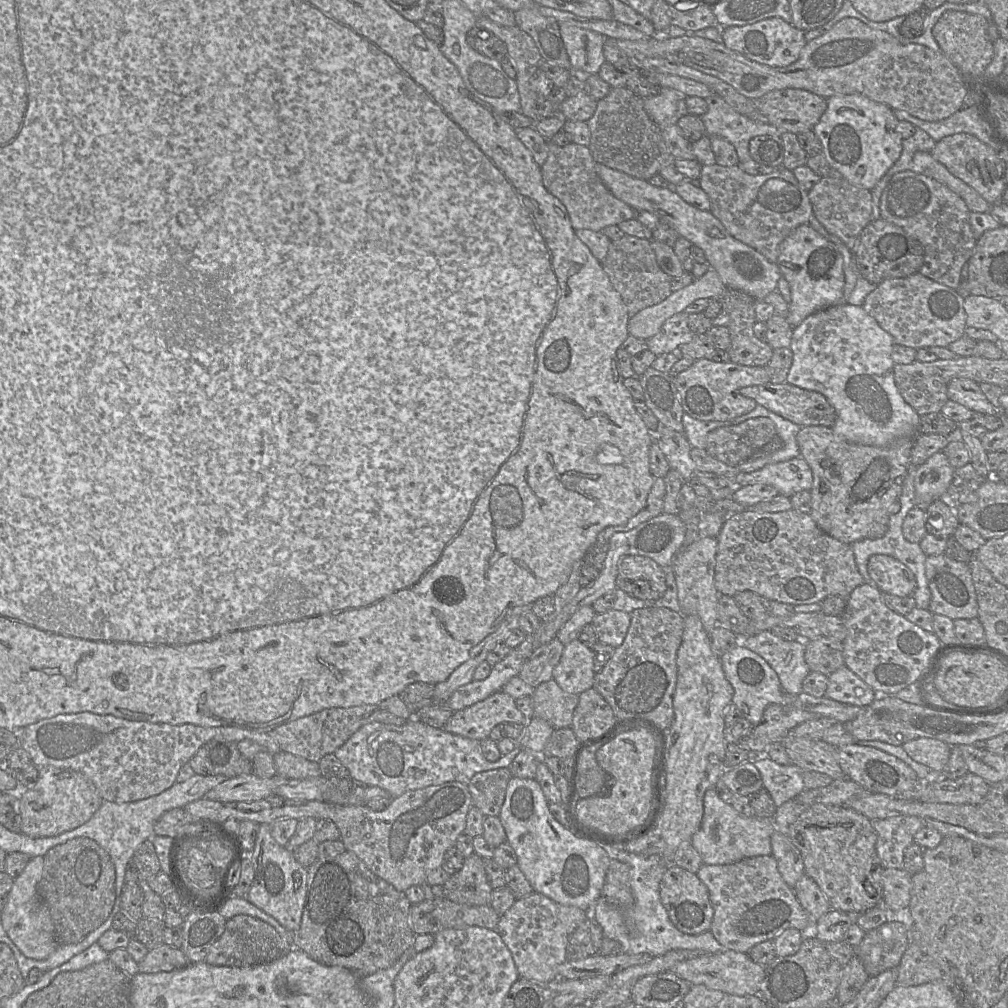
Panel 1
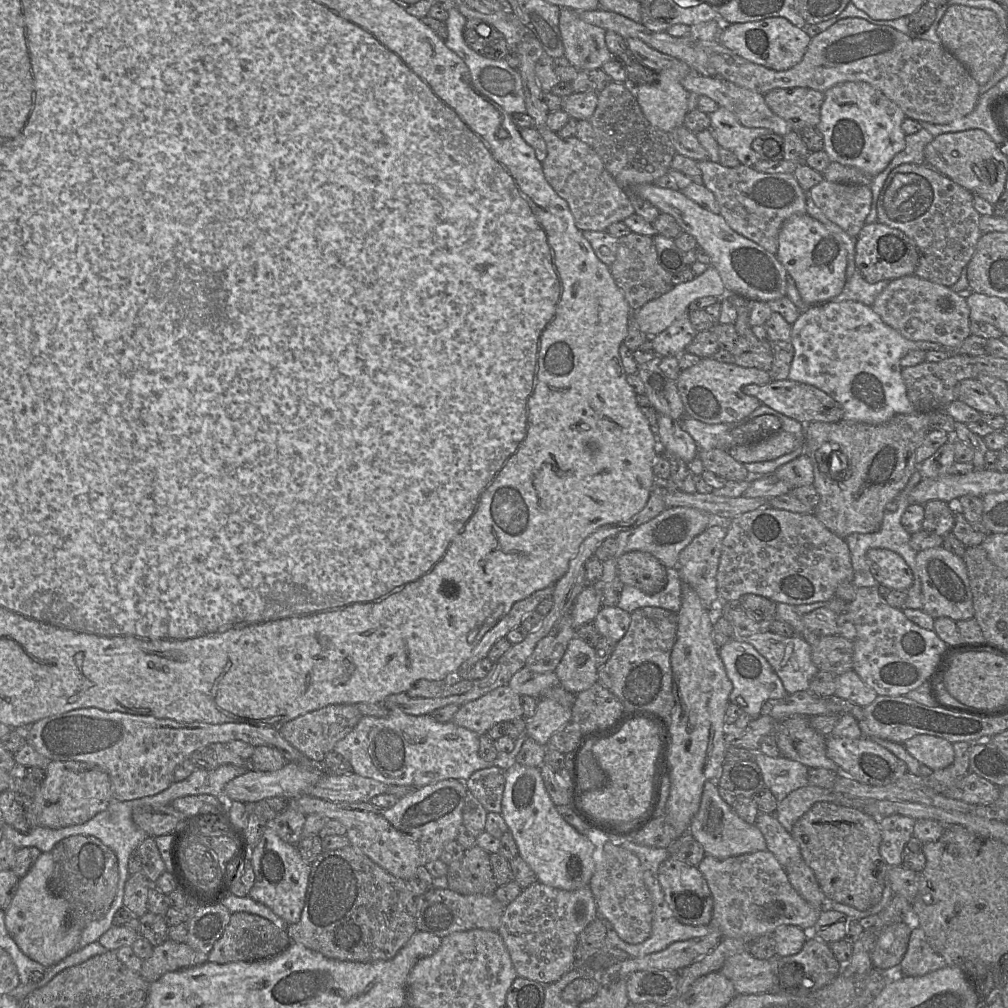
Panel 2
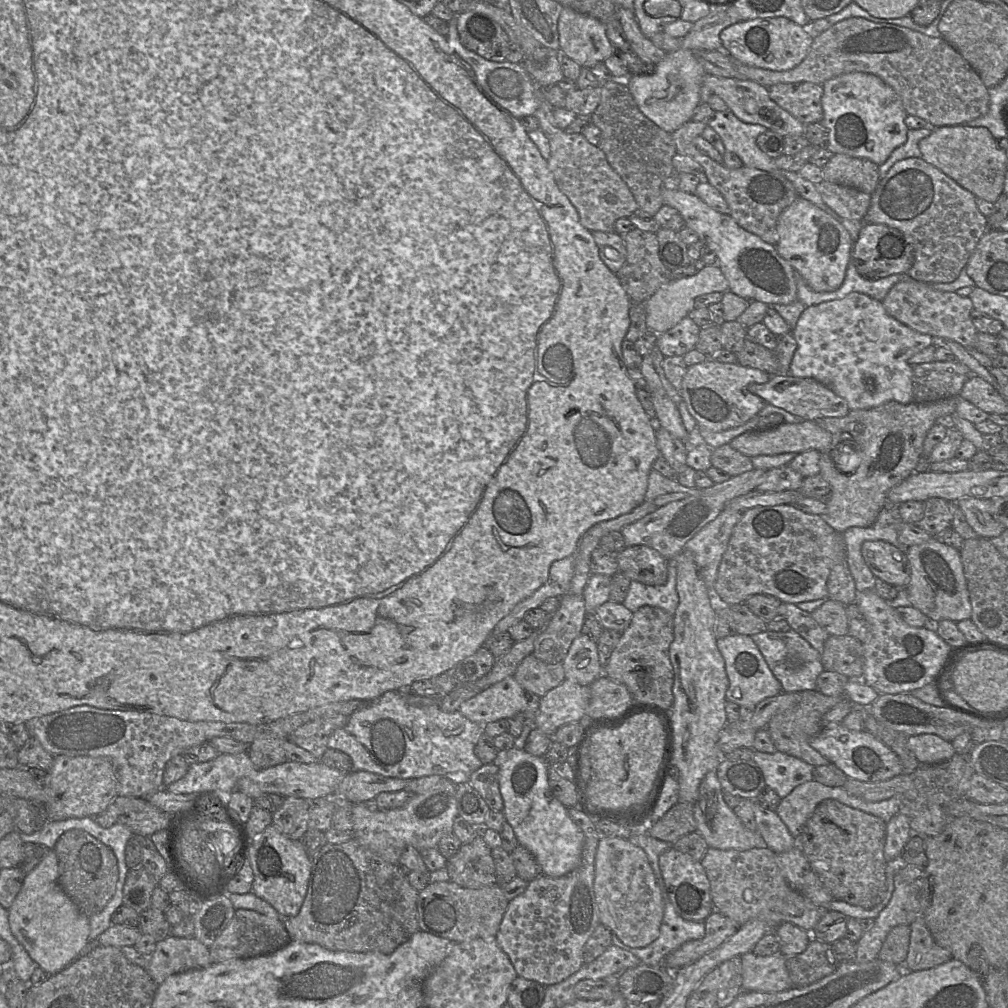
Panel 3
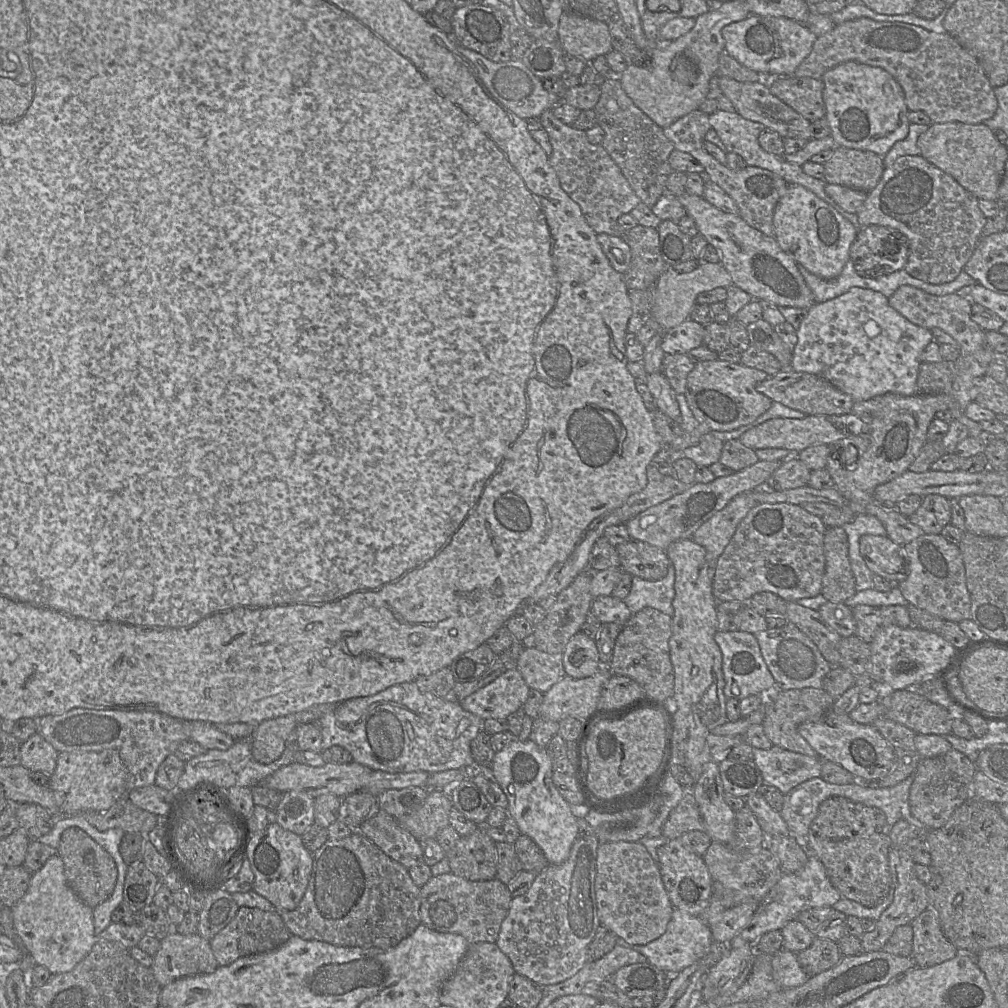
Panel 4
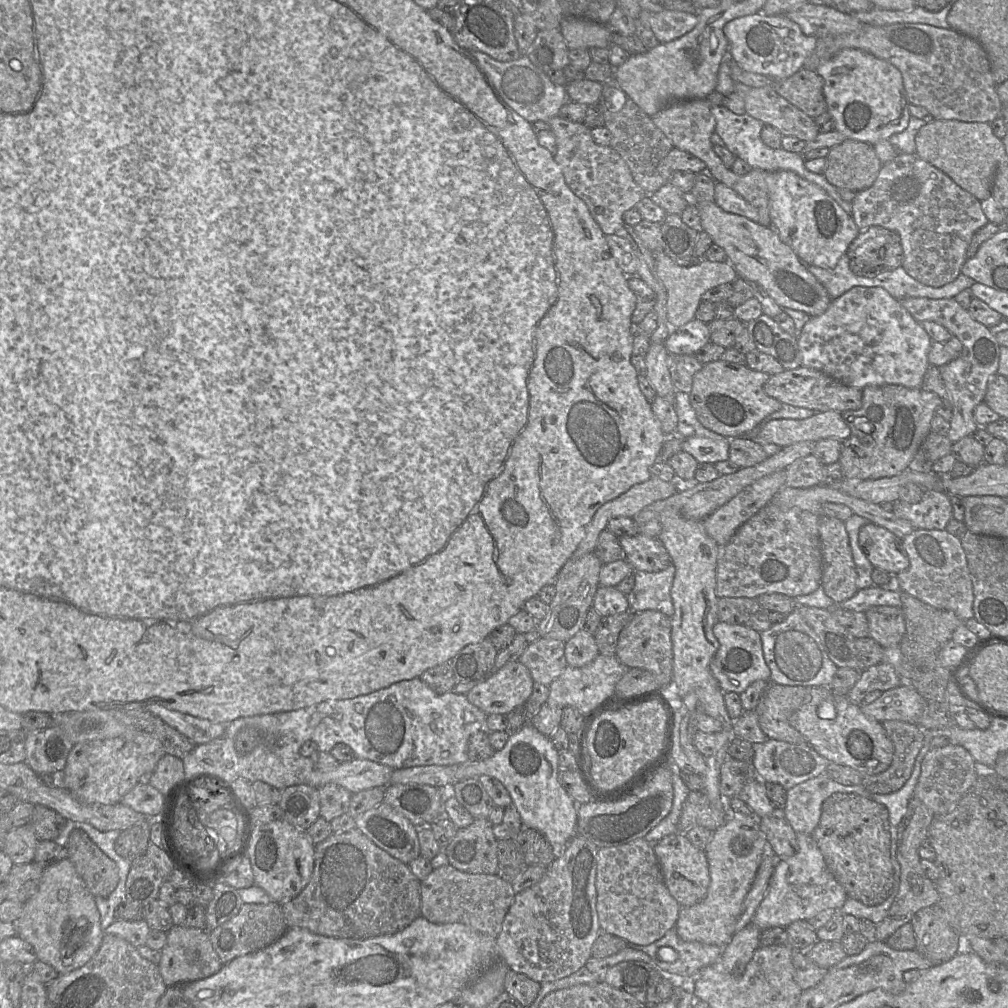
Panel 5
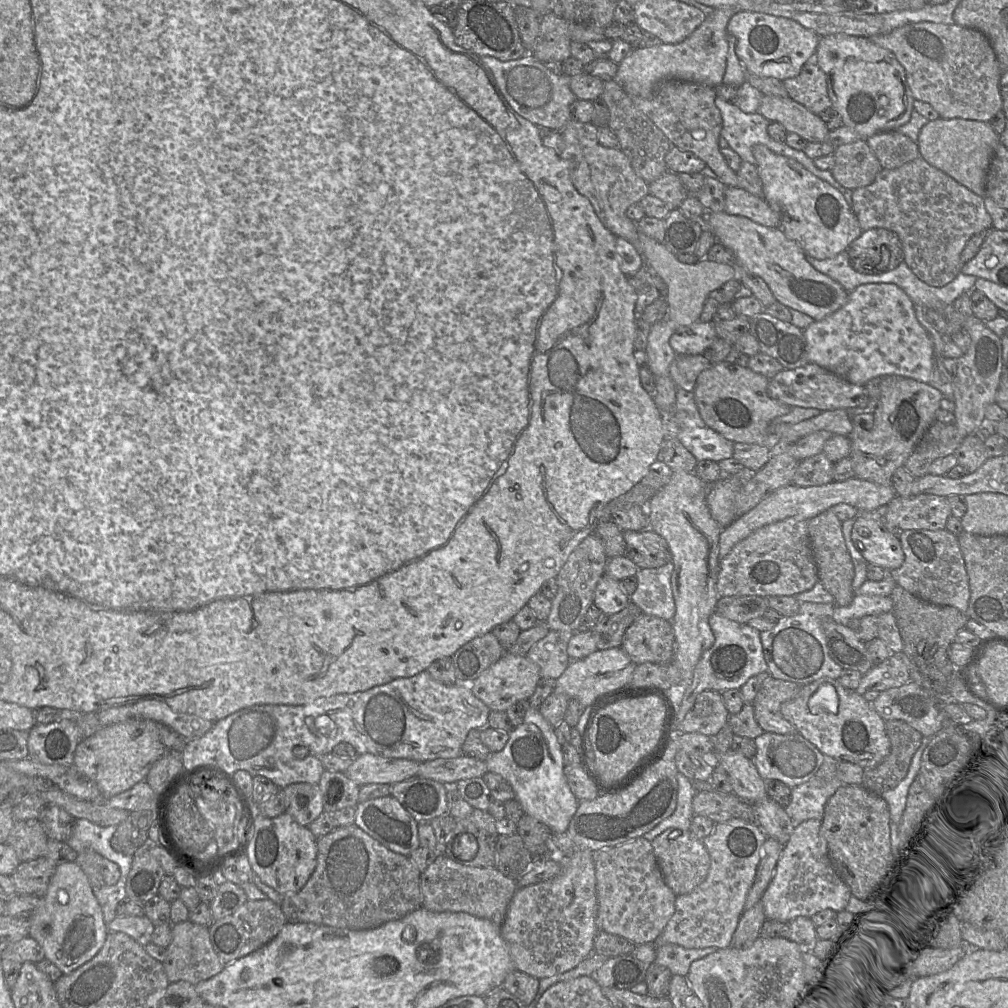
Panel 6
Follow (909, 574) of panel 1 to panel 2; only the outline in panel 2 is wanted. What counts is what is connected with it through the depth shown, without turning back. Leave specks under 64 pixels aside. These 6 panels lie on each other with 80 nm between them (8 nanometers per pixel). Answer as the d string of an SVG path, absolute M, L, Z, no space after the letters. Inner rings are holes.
M873 548L866 553L866 563L878 585L893 590L907 591L914 581L911 568L897 553Z

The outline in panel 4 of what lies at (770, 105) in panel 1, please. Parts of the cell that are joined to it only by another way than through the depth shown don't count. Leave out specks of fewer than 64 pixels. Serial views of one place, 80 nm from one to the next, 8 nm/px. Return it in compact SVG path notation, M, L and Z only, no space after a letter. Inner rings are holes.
M779 76L769 81L768 87L773 95L811 122L826 115L822 79Z

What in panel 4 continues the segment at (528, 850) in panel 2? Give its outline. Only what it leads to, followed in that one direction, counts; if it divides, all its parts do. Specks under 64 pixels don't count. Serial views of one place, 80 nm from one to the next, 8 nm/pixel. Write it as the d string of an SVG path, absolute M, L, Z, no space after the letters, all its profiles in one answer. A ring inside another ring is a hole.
M516 738L495 753L490 767L508 799L507 812L516 821L521 834L529 836L541 848L550 865L565 862L578 833L577 817L573 814L571 805L553 784L553 761L547 755L546 749L539 747L530 739L521 741Z

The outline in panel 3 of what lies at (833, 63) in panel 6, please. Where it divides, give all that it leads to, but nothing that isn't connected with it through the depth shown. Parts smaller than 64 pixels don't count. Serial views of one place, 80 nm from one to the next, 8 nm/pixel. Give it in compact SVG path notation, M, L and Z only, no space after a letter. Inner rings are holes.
M851 72L829 79L822 86L824 118L821 122L829 131L827 148L834 154L846 154L881 165L894 149L906 142L908 127L905 124L905 118L908 114L900 96L880 77L865 72Z

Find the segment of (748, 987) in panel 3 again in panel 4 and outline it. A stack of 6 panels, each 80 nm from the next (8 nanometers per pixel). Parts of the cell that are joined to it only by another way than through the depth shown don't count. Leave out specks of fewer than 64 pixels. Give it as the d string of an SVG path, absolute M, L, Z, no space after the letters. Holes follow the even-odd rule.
M780 950L772 957L773 977L781 989L799 987L810 978L797 960L797 954Z

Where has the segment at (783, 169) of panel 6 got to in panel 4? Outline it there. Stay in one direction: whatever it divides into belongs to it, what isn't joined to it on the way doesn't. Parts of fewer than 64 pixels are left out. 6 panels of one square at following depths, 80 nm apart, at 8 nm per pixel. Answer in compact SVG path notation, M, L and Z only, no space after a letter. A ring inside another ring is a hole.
M788 184L785 194L778 201L773 227L780 248L809 272L825 280L841 274L858 233L858 229L832 206L797 184Z

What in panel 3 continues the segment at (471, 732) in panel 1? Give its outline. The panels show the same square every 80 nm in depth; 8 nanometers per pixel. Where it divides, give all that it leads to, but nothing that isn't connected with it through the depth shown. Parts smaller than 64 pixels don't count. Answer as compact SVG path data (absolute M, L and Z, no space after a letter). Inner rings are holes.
M508 676L462 702L458 711L470 721L484 726L523 712L525 692L514 676Z

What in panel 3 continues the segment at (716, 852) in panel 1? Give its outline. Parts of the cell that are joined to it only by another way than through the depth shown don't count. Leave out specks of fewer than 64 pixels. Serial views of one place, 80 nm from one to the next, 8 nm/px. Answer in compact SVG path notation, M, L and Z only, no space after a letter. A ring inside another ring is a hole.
M709 771L700 783L698 798L694 803L694 819L696 832L704 838L709 848L746 851L767 847L762 836L757 831L745 828L733 810L725 803L723 789L716 776L716 771Z

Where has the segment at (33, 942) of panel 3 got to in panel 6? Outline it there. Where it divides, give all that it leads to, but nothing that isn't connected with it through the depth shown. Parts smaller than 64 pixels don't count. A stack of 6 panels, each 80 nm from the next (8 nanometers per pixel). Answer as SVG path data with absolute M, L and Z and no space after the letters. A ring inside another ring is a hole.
M76 862L56 866L45 895L40 897L28 921L29 936L42 947L45 958L64 975L90 961L104 945L109 932L89 879Z

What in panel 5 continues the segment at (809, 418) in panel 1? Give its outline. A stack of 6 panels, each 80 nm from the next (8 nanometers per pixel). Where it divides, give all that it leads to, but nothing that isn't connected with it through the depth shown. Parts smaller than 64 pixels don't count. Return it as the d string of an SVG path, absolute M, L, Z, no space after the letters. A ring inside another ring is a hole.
M800 366L770 376L763 386L764 392L779 402L814 412L857 410L862 405L862 389L845 385L833 377L813 368Z

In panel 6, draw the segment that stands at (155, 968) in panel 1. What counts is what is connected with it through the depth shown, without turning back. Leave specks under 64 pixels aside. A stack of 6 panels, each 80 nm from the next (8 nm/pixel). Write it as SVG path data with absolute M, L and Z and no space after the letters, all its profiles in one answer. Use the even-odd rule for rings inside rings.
M186 920L172 924L172 940L166 948L166 958L163 961L164 970L170 983L187 981L193 985L207 980L220 973L225 965L214 951L210 941L208 927Z

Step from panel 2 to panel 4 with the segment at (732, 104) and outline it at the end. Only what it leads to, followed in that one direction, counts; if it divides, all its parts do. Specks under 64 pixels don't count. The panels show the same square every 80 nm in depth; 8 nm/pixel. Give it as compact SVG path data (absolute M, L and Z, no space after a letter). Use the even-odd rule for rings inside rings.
M722 76L719 79L719 86L723 95L732 102L735 111L743 118L759 122L766 128L776 131L783 138L812 139L811 121L773 95L770 92L768 83L764 80L759 82L739 82L733 78Z

